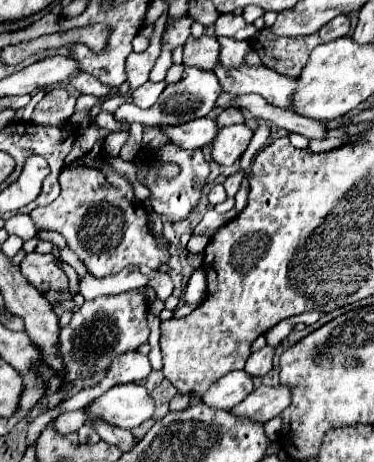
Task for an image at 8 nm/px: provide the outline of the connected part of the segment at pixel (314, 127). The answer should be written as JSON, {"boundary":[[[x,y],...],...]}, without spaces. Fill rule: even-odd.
{"boundary":[[[221,92],[215,106],[237,106],[237,108],[249,110],[255,118],[271,122],[271,124],[275,124],[279,128],[289,130],[289,132],[303,134],[305,138],[325,138],[325,128],[317,120],[309,120],[305,116],[299,116],[299,114],[291,112],[291,110],[283,110],[279,106],[273,106],[273,104],[265,102],[265,98],[261,98],[257,94],[233,96],[233,94]]]}

